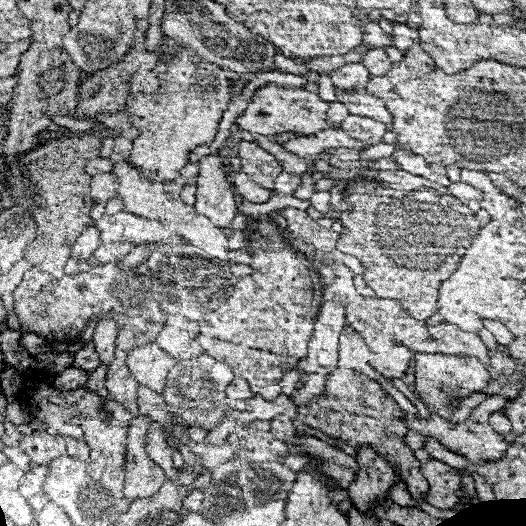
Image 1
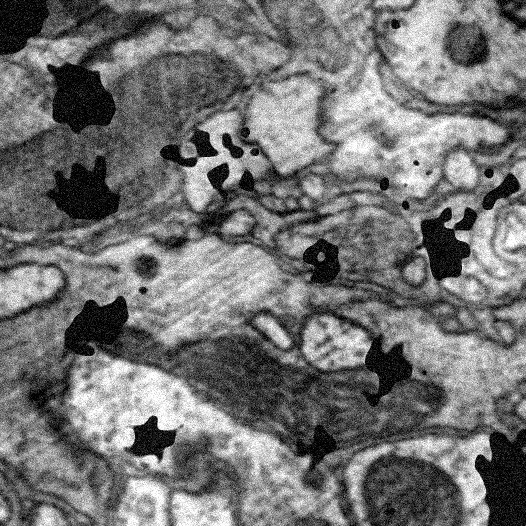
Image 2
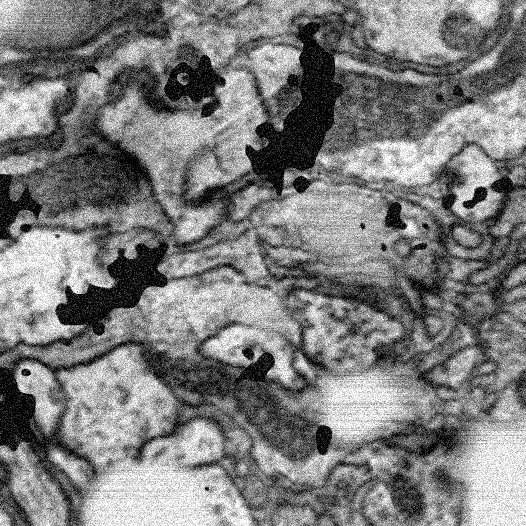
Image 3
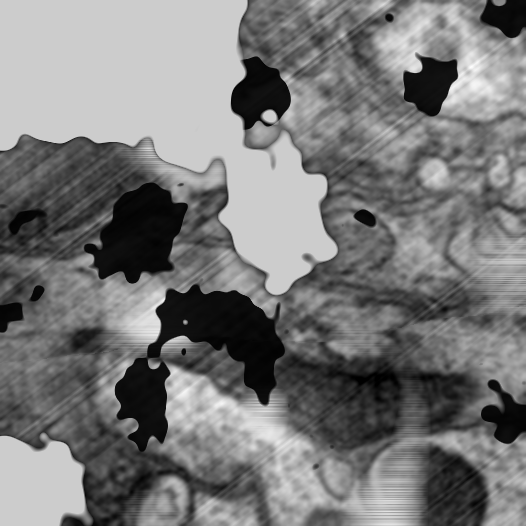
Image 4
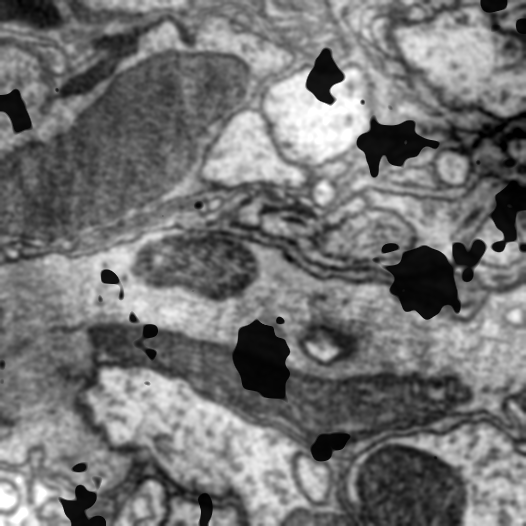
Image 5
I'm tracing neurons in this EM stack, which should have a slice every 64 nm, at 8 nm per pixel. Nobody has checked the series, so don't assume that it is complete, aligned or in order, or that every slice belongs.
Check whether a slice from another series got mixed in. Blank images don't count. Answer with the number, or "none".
1

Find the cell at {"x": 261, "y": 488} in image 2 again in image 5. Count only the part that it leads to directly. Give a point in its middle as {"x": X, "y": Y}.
{"x": 204, "y": 447}

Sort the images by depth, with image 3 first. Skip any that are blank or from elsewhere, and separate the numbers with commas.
3, 2, 4, 5

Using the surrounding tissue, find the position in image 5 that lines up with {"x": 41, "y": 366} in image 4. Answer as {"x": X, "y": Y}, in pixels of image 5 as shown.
{"x": 18, "y": 370}

